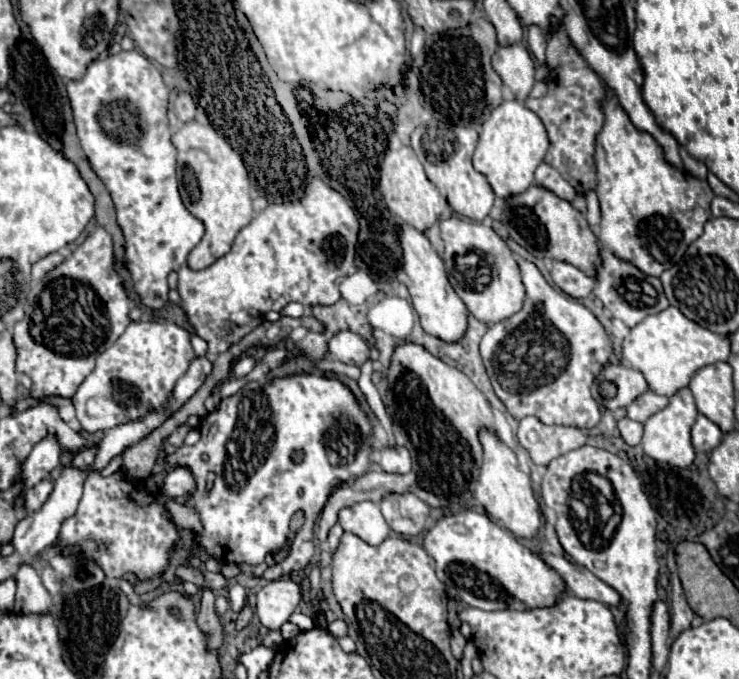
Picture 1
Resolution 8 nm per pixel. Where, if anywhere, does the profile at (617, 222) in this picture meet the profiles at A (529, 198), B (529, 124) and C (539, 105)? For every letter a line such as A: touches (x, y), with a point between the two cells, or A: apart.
A: touches (597, 238)
B: apart
C: touches (596, 134)

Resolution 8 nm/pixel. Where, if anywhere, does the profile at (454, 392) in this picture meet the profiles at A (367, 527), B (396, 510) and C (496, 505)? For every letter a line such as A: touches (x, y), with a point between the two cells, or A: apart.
A: touches (354, 504)
B: touches (409, 492)
C: touches (482, 457)

